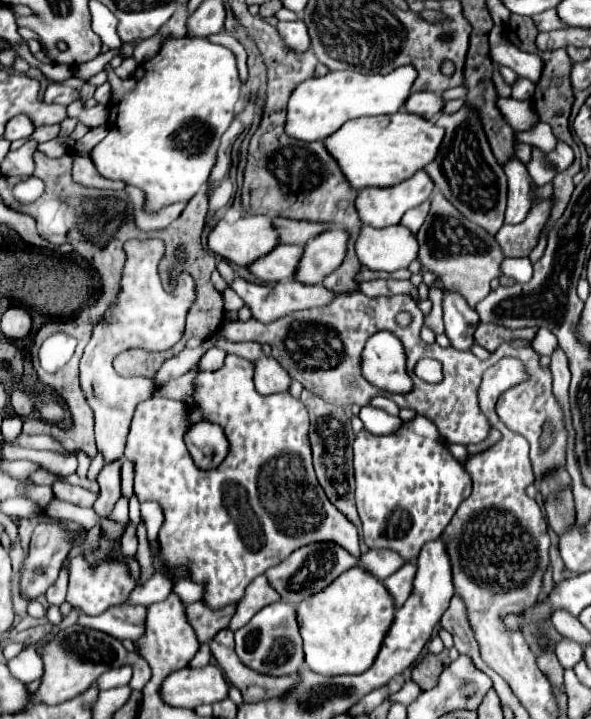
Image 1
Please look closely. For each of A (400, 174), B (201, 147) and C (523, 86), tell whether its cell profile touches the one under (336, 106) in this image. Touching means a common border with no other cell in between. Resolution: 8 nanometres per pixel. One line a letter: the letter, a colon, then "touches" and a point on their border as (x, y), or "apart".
A: touches (360, 117)
B: apart
C: apart

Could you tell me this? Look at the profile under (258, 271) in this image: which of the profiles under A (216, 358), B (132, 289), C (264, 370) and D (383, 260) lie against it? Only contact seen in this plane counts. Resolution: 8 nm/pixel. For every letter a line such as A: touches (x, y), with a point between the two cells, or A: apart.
A: apart
B: apart
C: apart
D: apart

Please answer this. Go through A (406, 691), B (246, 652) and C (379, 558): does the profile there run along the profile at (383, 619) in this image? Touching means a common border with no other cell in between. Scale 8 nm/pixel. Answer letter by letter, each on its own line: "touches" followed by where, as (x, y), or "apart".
A: apart
B: touches (299, 635)
C: touches (368, 573)

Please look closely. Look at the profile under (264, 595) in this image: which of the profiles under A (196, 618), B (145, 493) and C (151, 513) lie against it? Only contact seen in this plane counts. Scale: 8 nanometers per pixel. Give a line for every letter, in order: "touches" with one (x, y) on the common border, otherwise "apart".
A: touches (233, 614)
B: touches (248, 585)
C: apart

